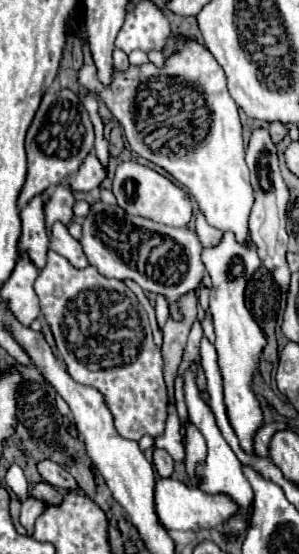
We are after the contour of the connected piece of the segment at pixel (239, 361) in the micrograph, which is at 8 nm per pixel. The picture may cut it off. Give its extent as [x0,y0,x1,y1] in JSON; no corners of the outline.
[202,232,266,456]

